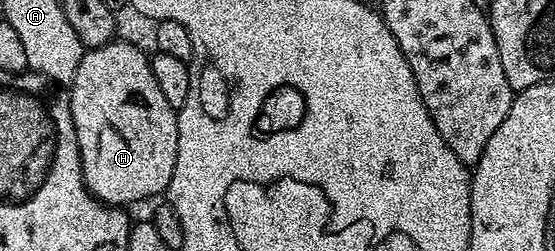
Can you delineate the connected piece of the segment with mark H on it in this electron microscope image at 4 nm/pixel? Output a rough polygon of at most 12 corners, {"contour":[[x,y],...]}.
{"contour":[[84,53],[69,97],[88,192],[166,191],[179,116],[148,55]]}

